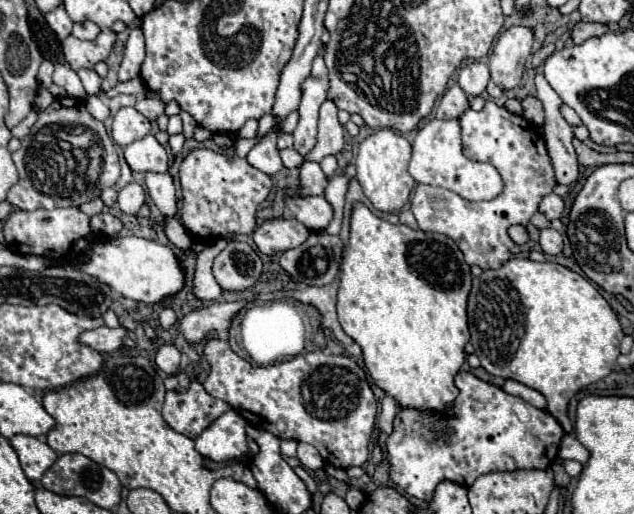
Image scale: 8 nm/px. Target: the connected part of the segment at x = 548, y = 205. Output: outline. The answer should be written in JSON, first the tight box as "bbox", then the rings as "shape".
{"bbox":[540,193,564,221],"shape":[[[556,193],[546,195],[546,197],[542,199],[542,203],[540,203],[540,213],[542,213],[544,217],[548,217],[550,221],[552,221],[552,219],[560,219],[562,213],[564,213],[564,199],[558,197]]]}

